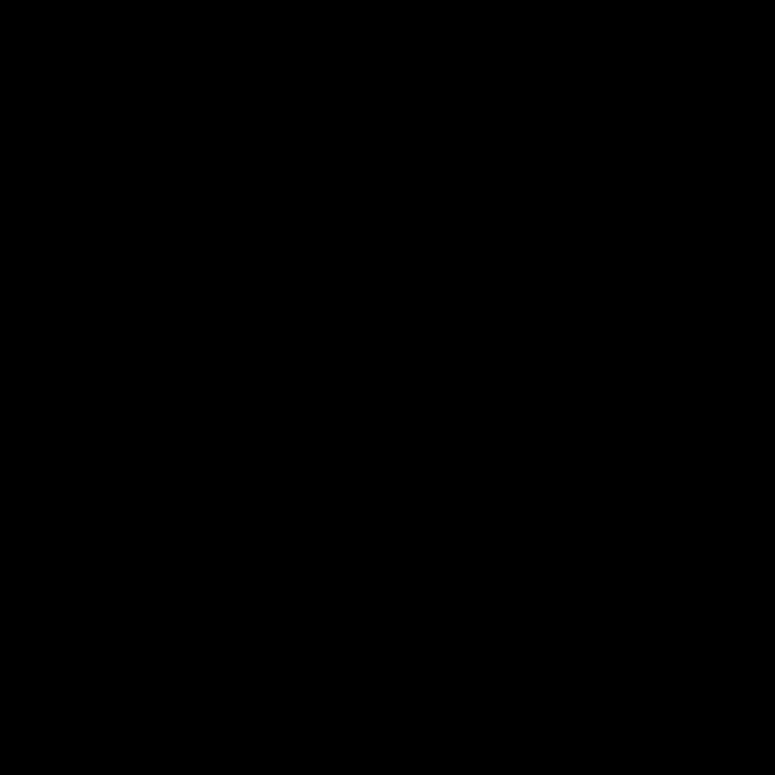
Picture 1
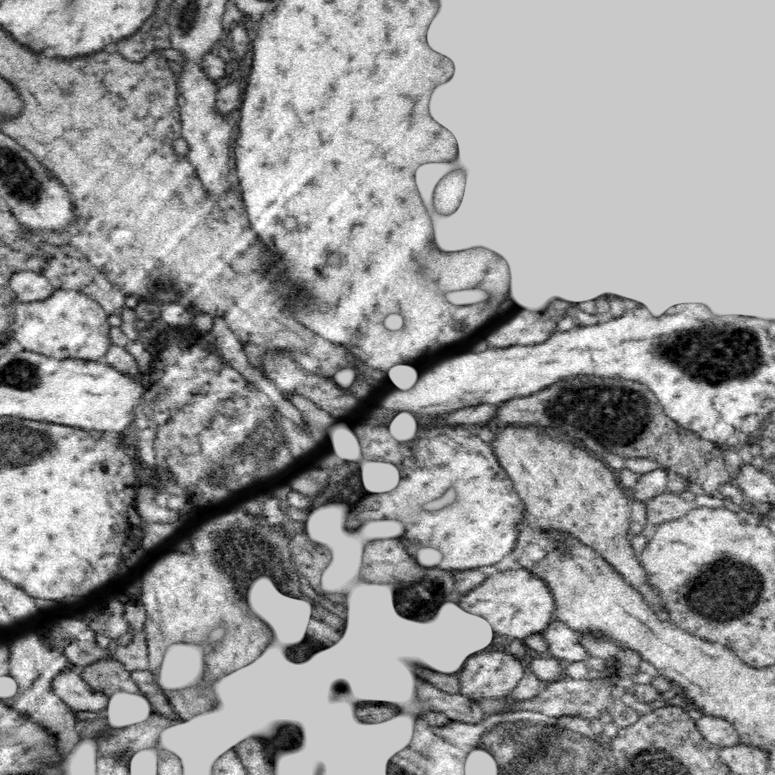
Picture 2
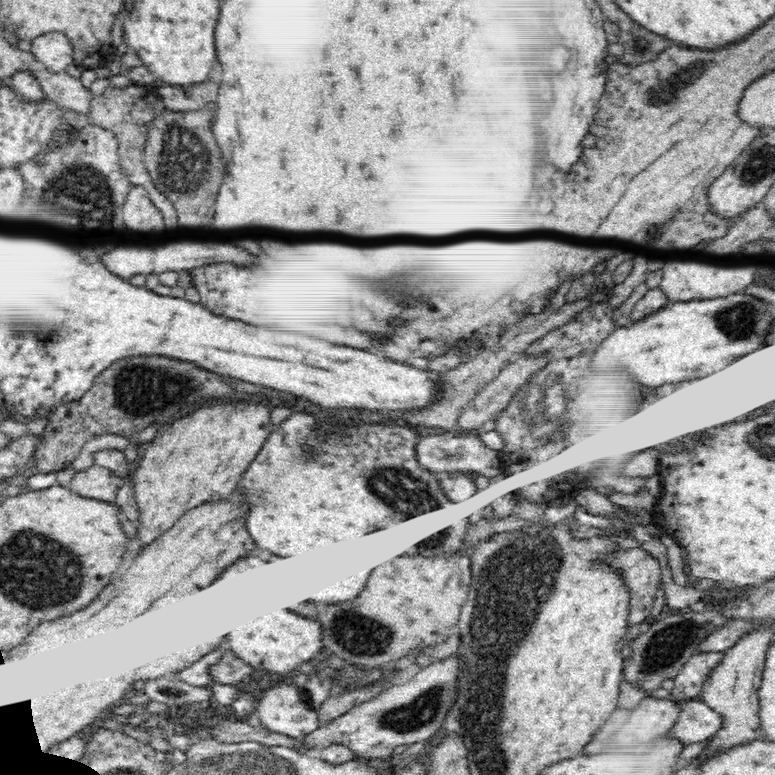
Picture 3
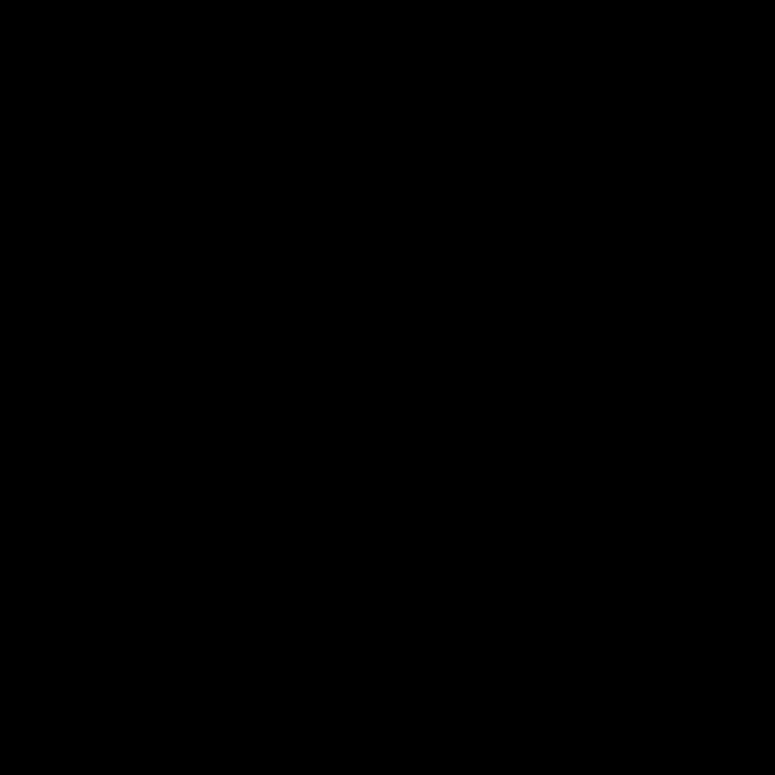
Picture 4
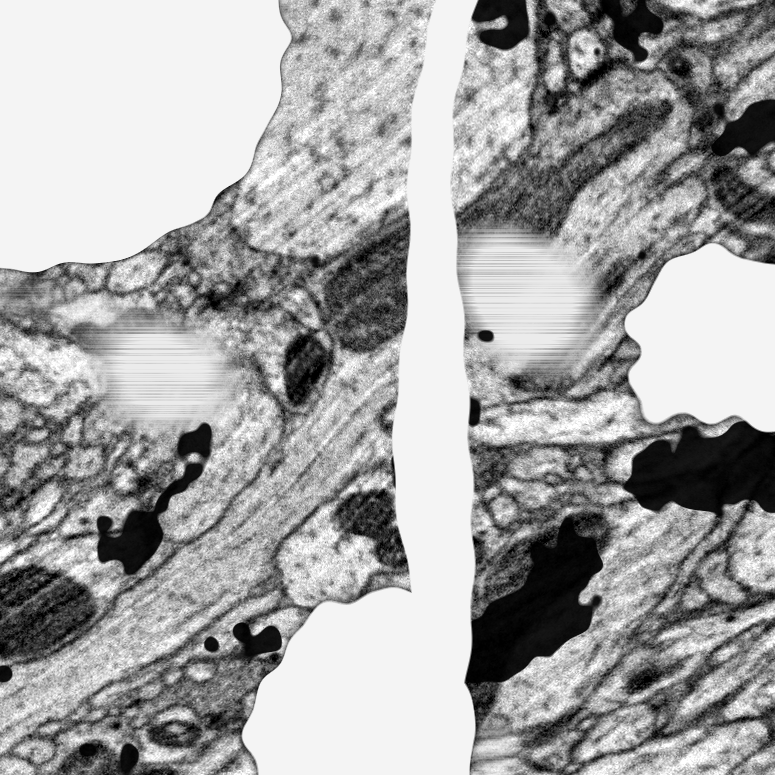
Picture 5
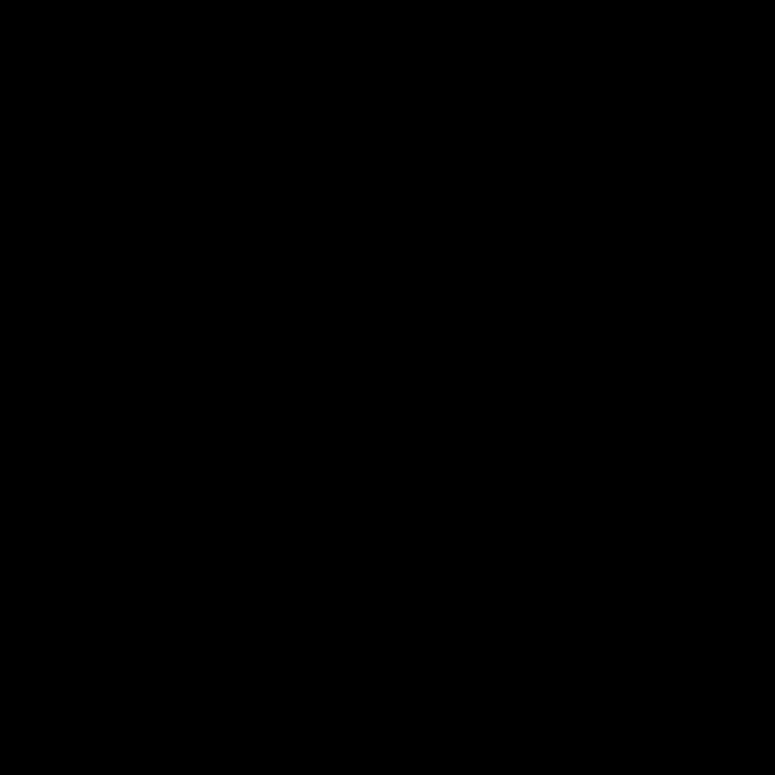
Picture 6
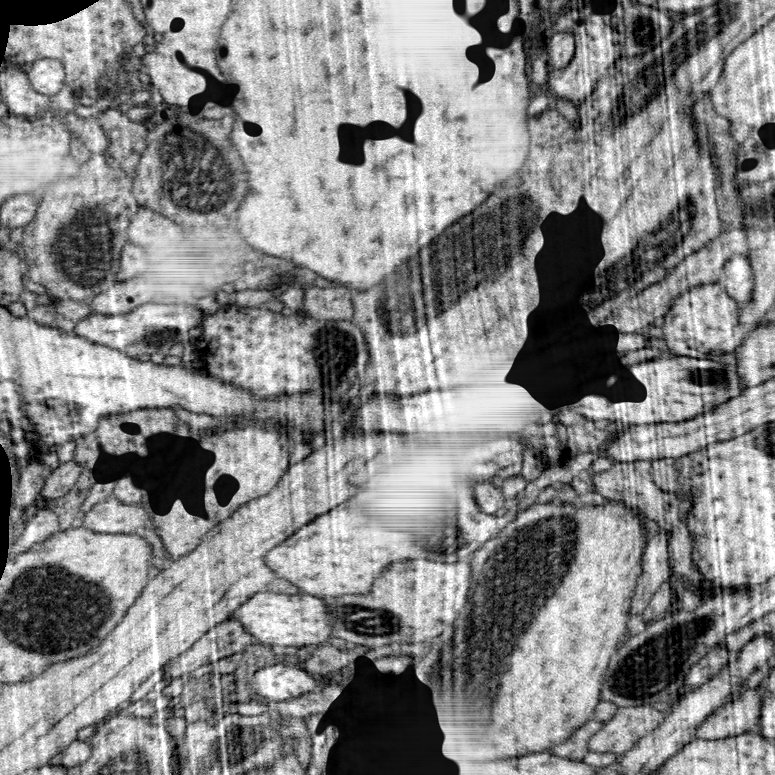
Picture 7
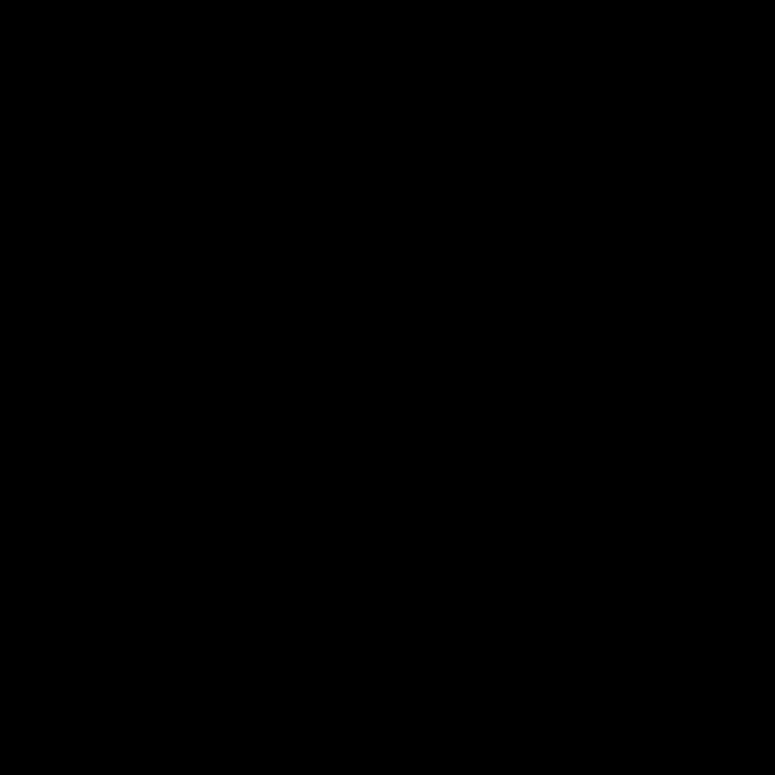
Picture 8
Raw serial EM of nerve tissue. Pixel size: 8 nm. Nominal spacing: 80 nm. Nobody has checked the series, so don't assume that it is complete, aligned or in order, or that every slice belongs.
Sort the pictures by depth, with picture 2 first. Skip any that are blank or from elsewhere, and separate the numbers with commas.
2, 3, 7, 5

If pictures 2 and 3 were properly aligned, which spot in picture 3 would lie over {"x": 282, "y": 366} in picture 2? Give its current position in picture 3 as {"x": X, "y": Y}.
{"x": 503, "y": 322}

